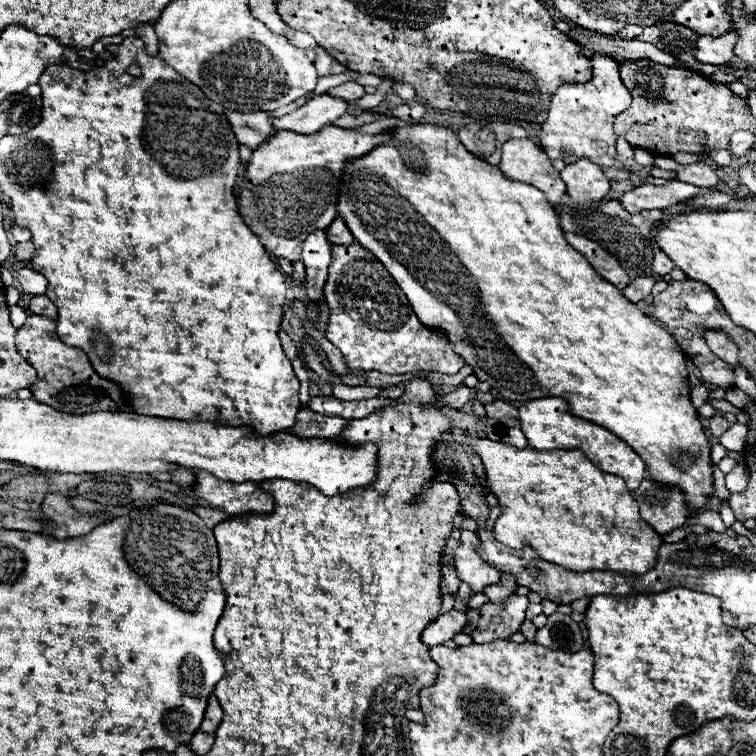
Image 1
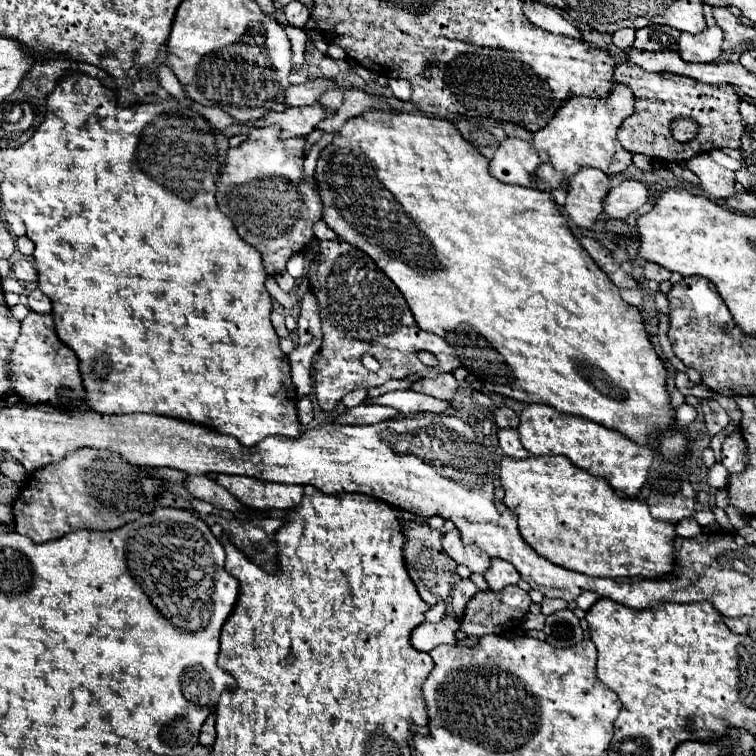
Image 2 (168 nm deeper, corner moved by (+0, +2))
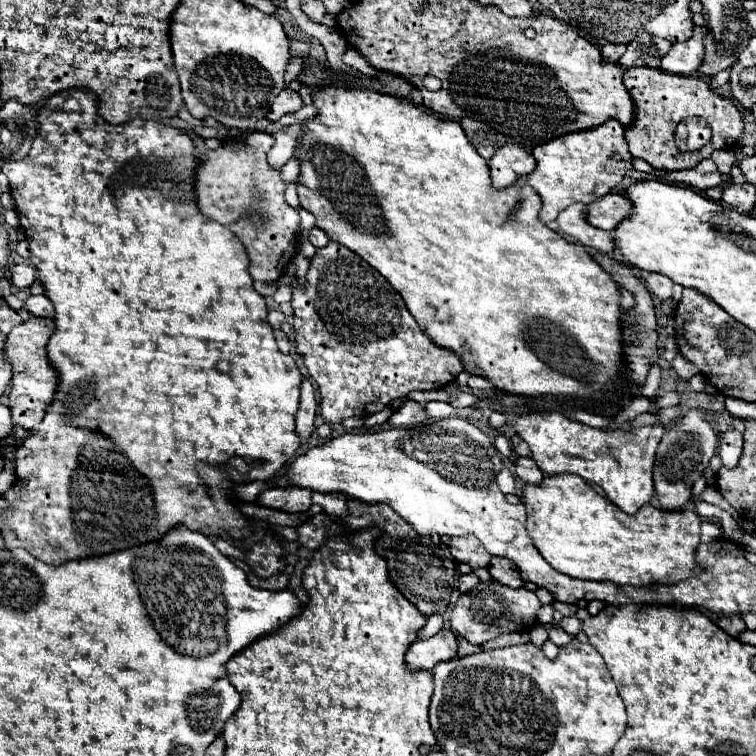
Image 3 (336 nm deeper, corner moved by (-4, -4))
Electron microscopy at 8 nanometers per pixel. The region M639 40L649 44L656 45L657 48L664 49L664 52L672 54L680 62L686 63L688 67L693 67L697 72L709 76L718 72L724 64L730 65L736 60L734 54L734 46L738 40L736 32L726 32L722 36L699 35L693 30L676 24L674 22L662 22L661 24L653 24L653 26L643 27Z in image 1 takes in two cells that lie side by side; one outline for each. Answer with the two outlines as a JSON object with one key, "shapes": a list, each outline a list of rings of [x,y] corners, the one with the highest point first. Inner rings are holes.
{"shapes":[[[[662,22],[661,24],[643,27],[639,40],[664,49],[664,52],[672,54],[680,62],[686,63],[688,67],[693,67],[697,72],[709,76],[718,72],[719,67],[697,63],[694,54],[698,36],[699,34],[686,28],[686,26],[681,26],[681,24]]],[[[734,31],[715,37],[699,35],[694,58],[697,63],[714,65],[719,68],[722,68],[724,64],[730,65],[736,60],[734,46],[737,40],[738,36]]]]}

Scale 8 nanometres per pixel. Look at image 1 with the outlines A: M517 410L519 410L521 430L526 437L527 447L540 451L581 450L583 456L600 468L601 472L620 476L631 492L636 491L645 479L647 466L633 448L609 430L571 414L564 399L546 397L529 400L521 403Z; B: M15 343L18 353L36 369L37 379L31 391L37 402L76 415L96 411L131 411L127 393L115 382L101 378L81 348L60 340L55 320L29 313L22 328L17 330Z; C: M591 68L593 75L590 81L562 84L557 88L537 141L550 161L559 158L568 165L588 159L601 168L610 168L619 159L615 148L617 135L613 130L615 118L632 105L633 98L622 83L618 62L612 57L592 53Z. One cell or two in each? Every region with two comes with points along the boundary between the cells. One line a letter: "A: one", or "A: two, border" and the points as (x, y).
A: one
B: one
C: one

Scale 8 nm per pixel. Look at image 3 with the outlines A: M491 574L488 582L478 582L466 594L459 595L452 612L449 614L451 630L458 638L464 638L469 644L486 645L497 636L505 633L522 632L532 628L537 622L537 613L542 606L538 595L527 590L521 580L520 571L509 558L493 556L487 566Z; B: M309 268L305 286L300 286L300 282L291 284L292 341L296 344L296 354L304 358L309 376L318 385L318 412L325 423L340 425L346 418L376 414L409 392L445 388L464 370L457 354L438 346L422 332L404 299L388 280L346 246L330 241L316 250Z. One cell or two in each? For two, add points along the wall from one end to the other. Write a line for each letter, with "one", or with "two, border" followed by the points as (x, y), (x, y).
A: two, border (491, 579), (496, 579), (510, 587), (522, 587)
B: one

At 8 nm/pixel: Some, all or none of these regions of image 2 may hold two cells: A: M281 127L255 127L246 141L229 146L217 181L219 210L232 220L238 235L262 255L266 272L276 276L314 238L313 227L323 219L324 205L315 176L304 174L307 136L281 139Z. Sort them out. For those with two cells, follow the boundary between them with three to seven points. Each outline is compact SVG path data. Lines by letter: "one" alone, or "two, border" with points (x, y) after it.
A: one

